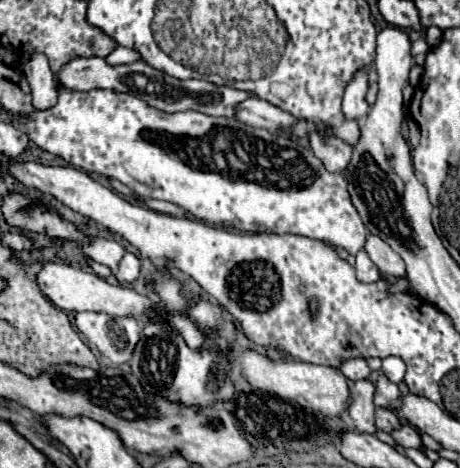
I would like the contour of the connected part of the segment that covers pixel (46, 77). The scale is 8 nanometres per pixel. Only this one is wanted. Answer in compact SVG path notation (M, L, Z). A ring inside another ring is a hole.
M37 54L31 56L31 60L23 62L21 70L27 76L27 82L31 86L31 98L33 98L33 108L35 110L49 110L57 104L57 86L49 68L49 62L45 56Z

